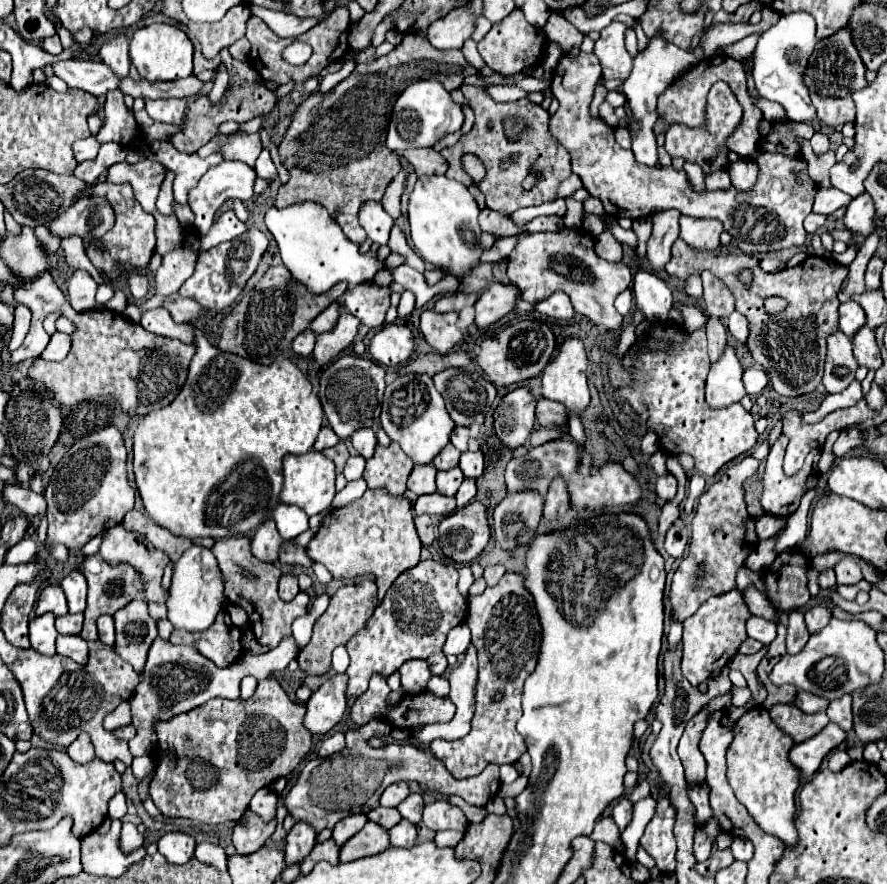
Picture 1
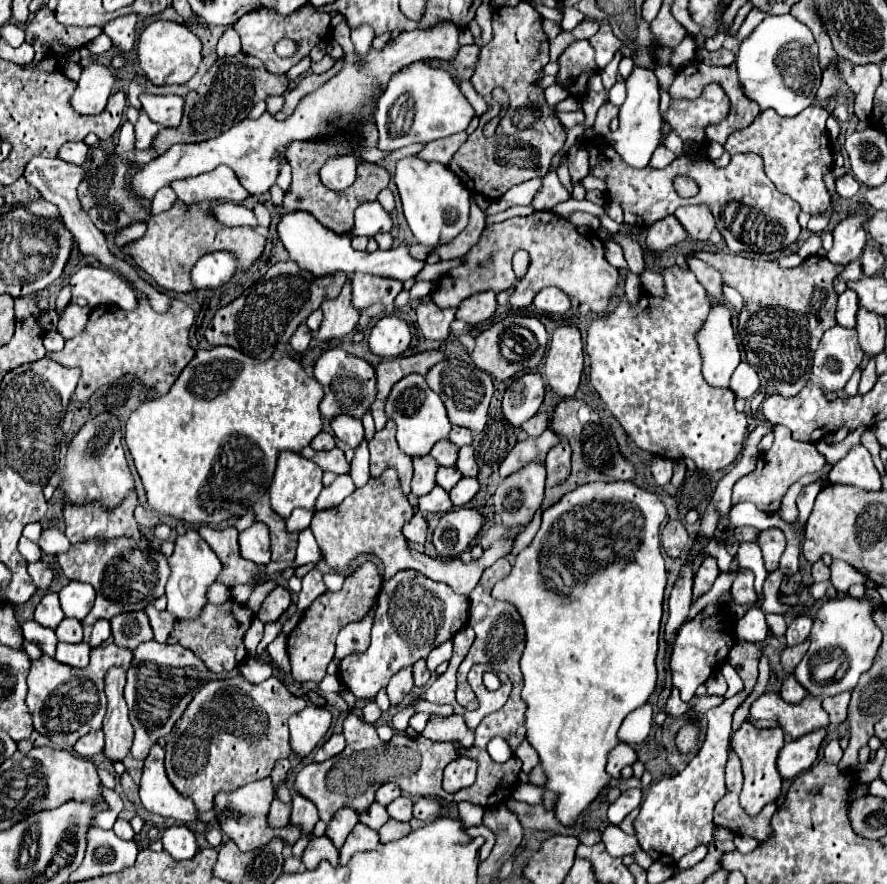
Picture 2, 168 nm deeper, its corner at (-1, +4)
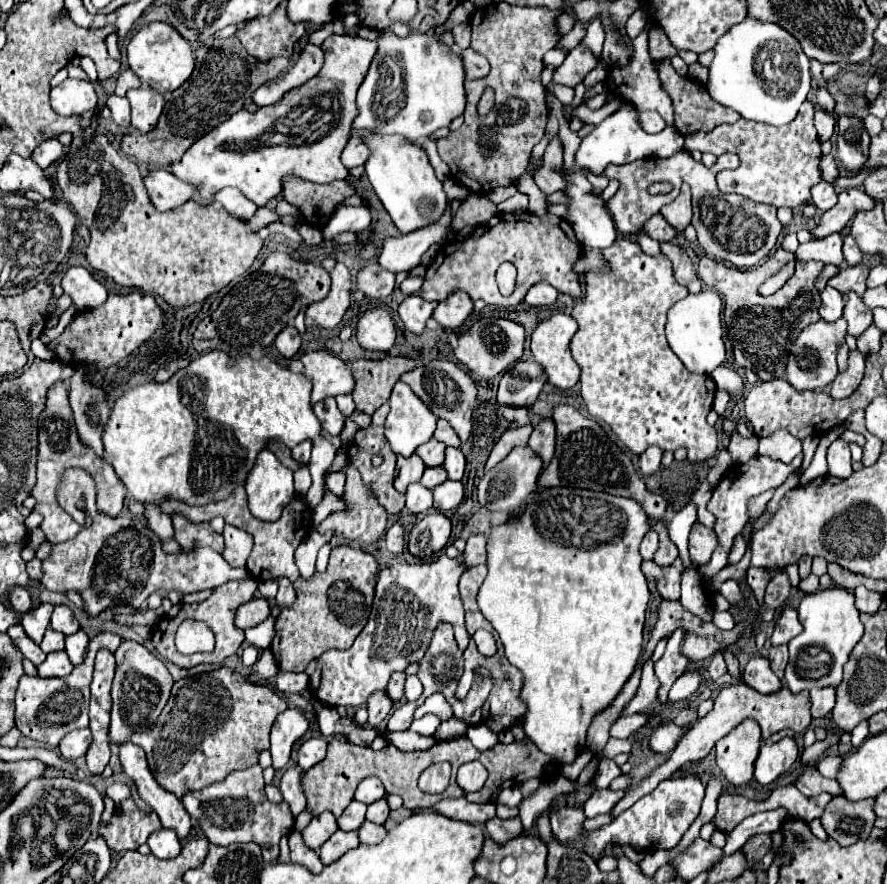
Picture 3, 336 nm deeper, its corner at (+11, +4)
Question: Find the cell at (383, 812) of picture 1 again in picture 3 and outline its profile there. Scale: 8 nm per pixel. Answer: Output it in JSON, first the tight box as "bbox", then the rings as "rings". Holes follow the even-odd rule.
{"bbox":[337,802,367,830],"rings":[[[351,802],[345,812],[337,818],[337,824],[341,830],[359,830],[359,826],[365,822],[365,810],[367,806],[363,806],[361,802]]]}

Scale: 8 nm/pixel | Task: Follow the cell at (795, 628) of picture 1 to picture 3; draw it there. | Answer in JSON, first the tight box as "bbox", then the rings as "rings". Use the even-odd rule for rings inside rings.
{"bbox":[771,608,801,646],"rings":[[[785,608],[781,612],[781,618],[777,620],[777,626],[773,630],[773,636],[771,636],[771,642],[773,646],[779,646],[779,644],[787,644],[791,638],[795,638],[797,634],[801,634],[801,622],[797,620],[797,612],[793,608]]]}

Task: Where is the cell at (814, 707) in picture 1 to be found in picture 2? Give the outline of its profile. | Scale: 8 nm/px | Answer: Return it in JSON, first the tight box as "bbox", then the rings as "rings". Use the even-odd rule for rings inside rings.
{"bbox":[781,676,809,704],"rings":[[[787,676],[785,680],[783,680],[783,684],[781,684],[781,698],[785,700],[785,702],[791,702],[791,704],[799,704],[803,698],[807,698],[809,696],[809,692],[795,680],[795,676]]]}

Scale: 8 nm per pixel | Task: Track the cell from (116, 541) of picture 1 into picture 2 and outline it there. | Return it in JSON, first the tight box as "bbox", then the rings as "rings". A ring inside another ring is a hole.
{"bbox":[63,494,145,544],"rings":[[[137,494],[127,496],[127,500],[111,512],[105,512],[99,504],[65,506],[63,508],[65,536],[71,540],[71,544],[95,538],[111,542],[123,536],[145,540],[145,534],[139,530],[139,524],[133,518],[135,506],[137,506]]]}

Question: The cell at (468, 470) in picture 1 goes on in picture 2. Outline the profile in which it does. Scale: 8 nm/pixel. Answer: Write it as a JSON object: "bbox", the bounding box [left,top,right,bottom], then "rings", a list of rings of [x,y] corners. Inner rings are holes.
{"bbox":[457,446,479,476],"rings":[[[463,446],[463,448],[459,450],[457,468],[461,470],[463,476],[477,476],[479,466],[477,466],[477,462],[475,462],[475,454],[473,454],[473,448],[471,448],[471,446]]]}

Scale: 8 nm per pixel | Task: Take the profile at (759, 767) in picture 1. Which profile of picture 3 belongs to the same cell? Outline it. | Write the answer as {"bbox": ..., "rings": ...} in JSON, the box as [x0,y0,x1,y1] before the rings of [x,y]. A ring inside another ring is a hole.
{"bbox":[715,718,761,786],"rings":[[[745,718],[715,744],[715,762],[731,786],[745,786],[753,778],[753,762],[761,748],[761,730],[753,718]]]}

